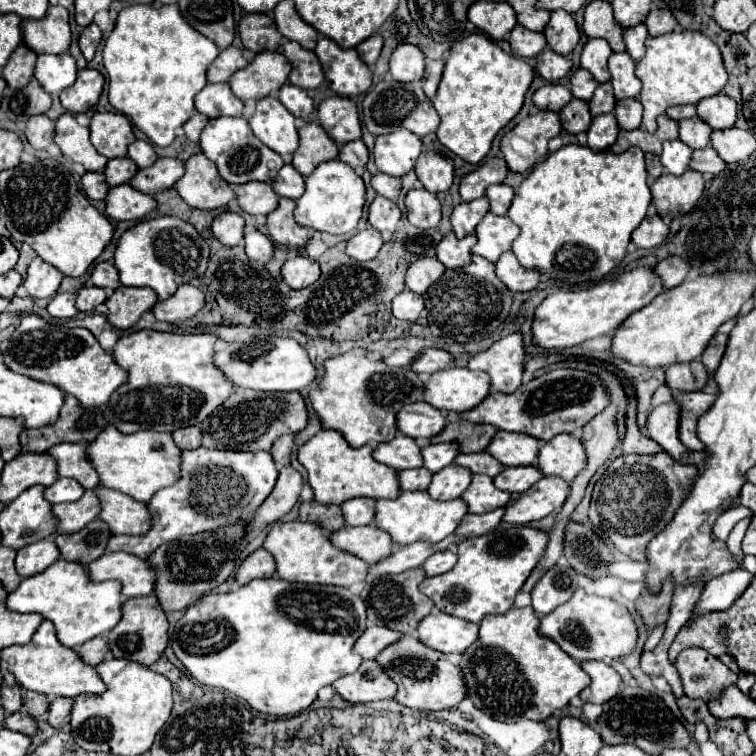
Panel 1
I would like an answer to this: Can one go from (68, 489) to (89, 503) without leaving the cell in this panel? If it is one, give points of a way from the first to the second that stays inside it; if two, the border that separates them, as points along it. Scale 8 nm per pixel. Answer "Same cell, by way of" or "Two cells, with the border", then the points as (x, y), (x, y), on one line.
Two cells, with the border (53, 504), (78, 501), (83, 496), (83, 493), (85, 493), (86, 490)

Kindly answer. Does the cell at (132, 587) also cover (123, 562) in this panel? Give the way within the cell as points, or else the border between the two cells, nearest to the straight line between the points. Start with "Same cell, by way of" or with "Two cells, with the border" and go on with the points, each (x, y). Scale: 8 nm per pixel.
Same cell, by way of (135, 578)

